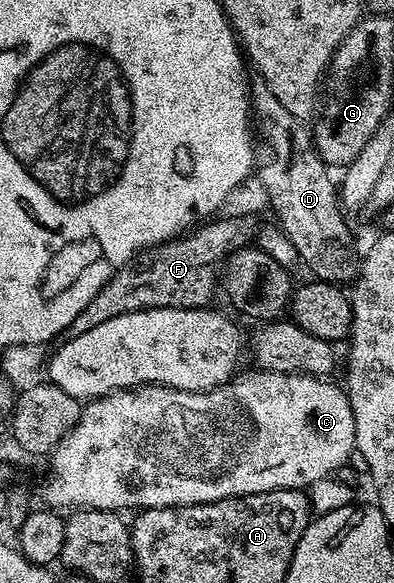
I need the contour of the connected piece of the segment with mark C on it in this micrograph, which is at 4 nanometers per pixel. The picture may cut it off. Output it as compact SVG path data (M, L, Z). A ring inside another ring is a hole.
M254 371L236 376L222 385L220 389L211 389L207 393L194 393L170 389L164 385L136 385L133 389L119 389L108 397L97 397L88 401L80 408L77 423L61 439L56 449L49 454L51 460L51 474L47 477L47 486L43 489L43 497L48 506L56 510L70 510L72 507L79 509L109 509L124 511L123 509L173 509L180 505L200 505L210 501L220 501L230 497L244 497L265 491L278 489L306 490L313 483L321 479L338 474L339 468L350 459L351 453L356 452L355 424L353 411L347 398L346 388L342 384L334 385L334 380L326 377L314 377L308 373L268 373Z

